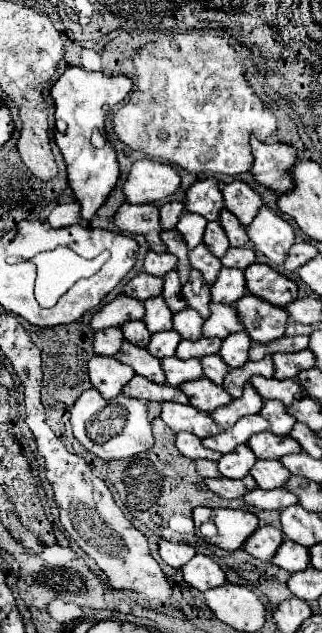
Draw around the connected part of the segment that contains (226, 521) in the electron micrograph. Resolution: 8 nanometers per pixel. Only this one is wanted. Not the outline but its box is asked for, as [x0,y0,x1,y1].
[192,506,258,550]

